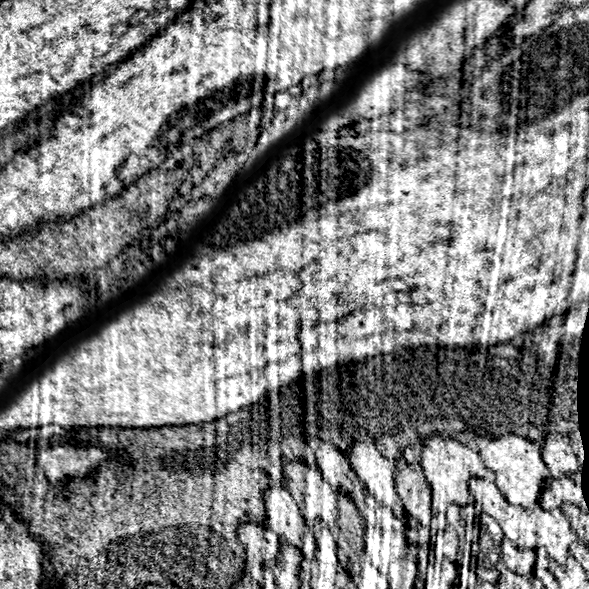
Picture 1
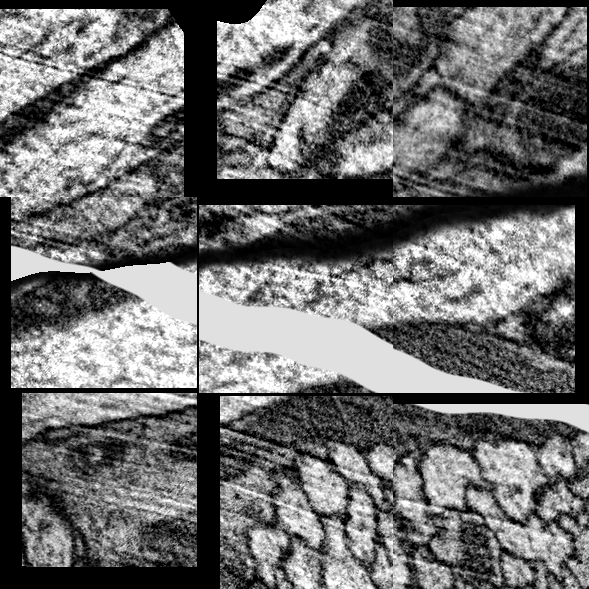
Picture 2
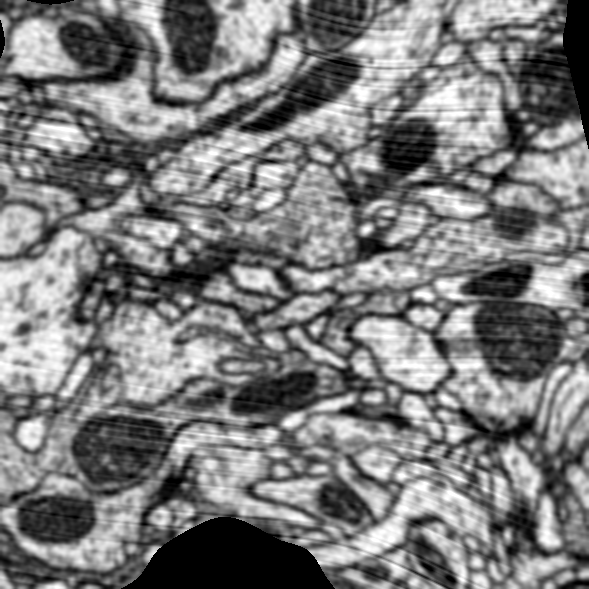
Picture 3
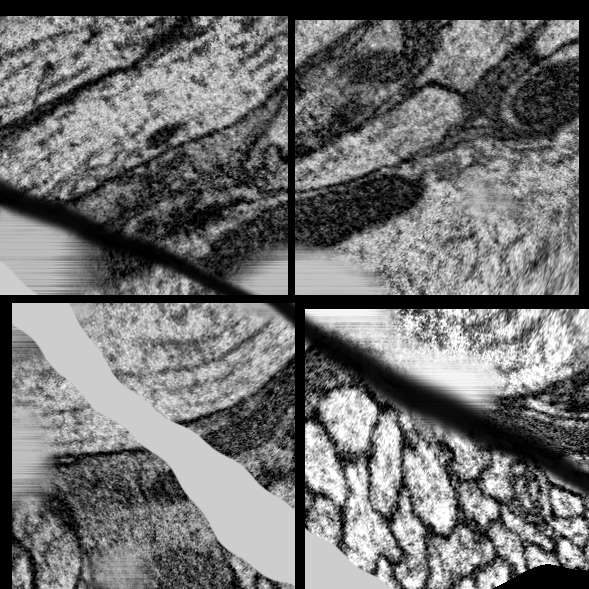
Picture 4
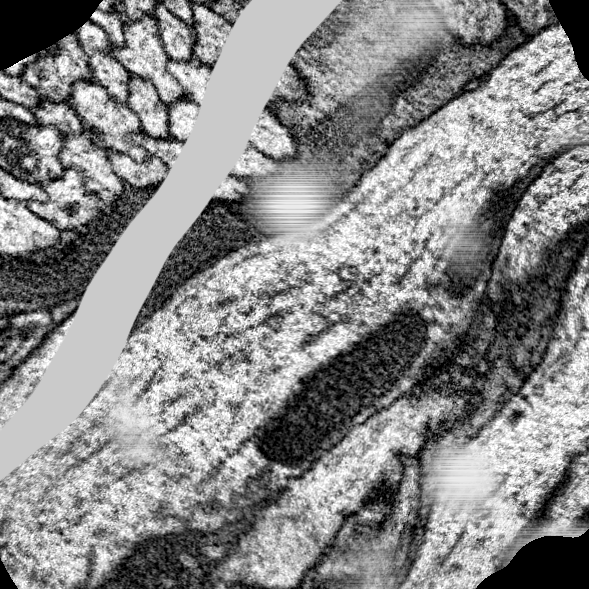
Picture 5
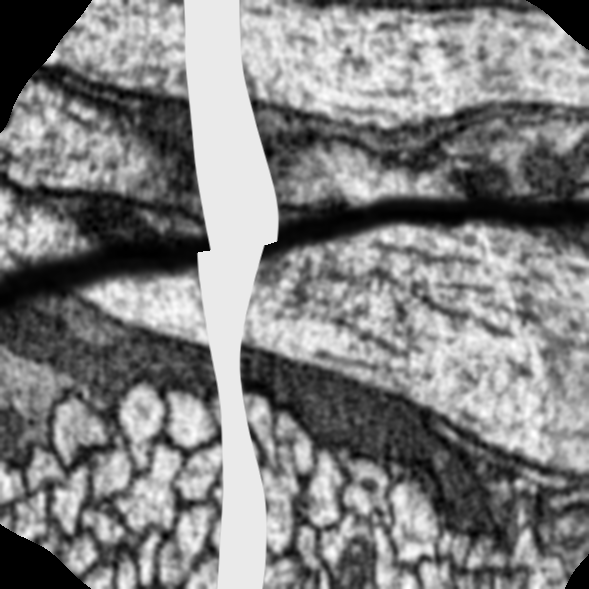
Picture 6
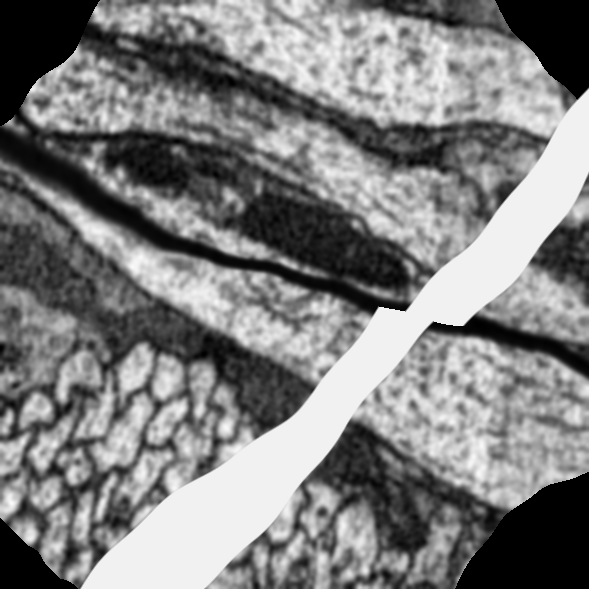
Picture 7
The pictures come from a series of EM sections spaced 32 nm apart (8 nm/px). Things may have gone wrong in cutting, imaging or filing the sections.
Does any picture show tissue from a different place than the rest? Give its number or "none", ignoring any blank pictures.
3

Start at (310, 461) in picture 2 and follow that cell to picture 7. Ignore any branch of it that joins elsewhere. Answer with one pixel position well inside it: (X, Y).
(167, 382)

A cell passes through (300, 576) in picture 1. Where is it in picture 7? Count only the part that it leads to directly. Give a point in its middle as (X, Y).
(97, 414)

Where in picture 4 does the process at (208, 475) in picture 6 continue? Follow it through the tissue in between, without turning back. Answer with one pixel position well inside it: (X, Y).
(387, 478)

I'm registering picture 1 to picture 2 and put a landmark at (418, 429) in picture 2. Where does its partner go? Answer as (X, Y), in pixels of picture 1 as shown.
(415, 414)

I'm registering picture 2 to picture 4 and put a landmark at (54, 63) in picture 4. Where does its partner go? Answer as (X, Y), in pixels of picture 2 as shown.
(47, 55)

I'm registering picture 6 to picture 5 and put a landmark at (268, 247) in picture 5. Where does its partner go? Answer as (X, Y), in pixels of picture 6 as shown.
(282, 346)

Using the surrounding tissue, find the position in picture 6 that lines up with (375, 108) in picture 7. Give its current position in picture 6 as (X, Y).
(374, 106)

